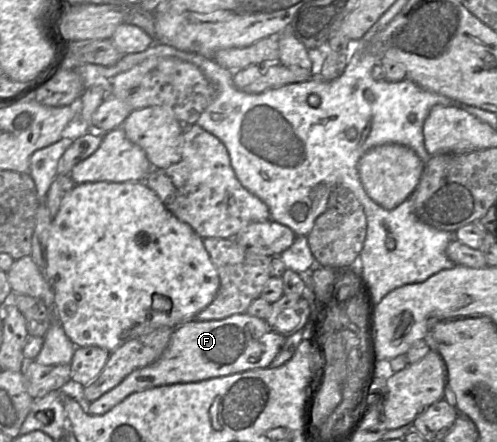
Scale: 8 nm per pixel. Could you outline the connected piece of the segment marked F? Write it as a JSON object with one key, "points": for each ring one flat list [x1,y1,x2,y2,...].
{"points":[[234,314,221,320,190,320,176,327,158,360,131,372,113,389,86,403,88,413,103,415,130,394,149,388,177,383,194,383,215,377,269,367,286,337,273,330,266,320,249,314]]}

